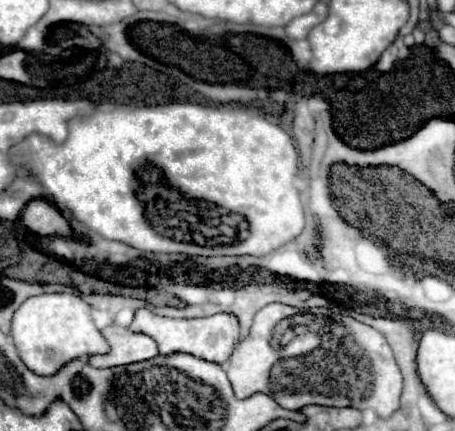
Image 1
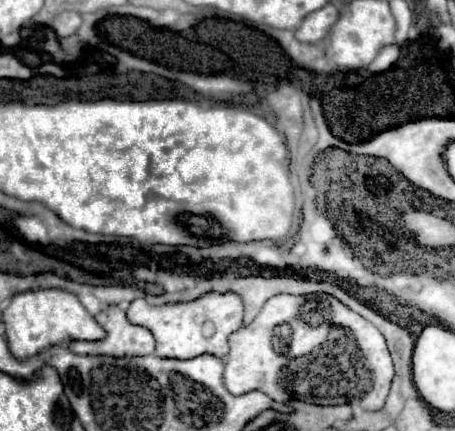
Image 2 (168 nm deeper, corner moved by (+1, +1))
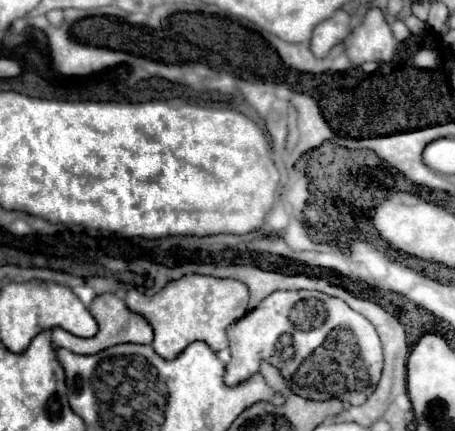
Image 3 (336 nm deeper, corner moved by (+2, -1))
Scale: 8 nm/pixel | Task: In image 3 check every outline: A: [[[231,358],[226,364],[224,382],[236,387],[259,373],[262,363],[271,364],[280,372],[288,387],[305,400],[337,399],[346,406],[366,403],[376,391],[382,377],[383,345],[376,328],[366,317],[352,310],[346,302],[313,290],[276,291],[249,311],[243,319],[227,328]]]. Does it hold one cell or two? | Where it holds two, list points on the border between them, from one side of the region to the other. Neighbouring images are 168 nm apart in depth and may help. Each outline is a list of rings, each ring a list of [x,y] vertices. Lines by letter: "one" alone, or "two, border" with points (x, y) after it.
A: one

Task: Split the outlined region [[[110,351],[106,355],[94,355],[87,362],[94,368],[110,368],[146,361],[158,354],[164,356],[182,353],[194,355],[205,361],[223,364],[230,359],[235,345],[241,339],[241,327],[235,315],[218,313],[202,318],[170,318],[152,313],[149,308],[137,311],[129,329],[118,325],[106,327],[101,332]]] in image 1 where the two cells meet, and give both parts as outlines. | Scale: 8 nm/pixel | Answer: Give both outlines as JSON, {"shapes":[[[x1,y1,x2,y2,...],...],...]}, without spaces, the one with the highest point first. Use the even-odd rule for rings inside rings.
{"shapes":[[[142,308,134,316,129,330,152,337,157,344,159,354,164,356,177,353,189,354,218,364,230,359,235,345,241,339,241,327,237,317,227,313,202,318,177,319,157,315,149,308]],[[118,325,106,327,101,332,110,351,106,355,94,355,87,362,94,368,110,368,152,359,159,354,154,339,144,333,133,333]]]}

